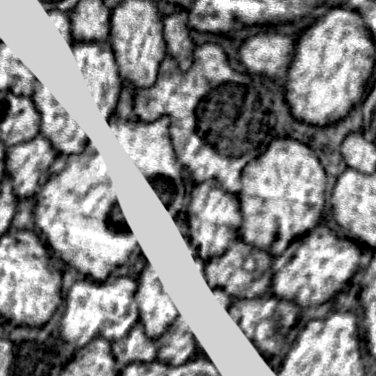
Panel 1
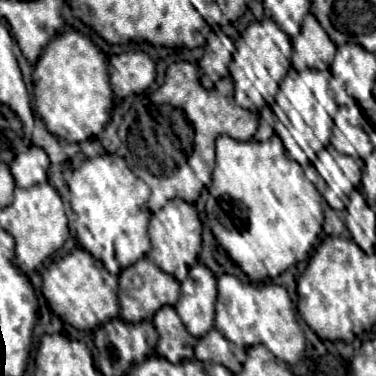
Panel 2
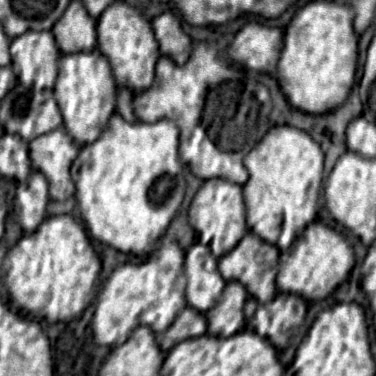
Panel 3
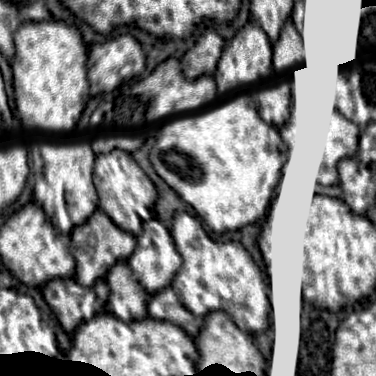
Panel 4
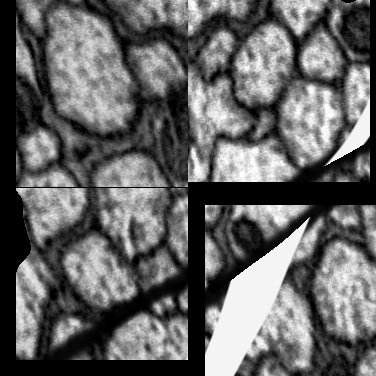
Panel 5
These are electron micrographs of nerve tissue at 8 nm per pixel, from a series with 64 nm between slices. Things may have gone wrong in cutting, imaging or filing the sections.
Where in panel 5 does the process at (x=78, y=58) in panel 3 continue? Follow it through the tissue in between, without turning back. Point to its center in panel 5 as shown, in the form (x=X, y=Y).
(x=315, y=113)

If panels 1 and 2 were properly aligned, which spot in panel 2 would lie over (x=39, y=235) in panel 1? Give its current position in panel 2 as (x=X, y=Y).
(x=318, y=240)

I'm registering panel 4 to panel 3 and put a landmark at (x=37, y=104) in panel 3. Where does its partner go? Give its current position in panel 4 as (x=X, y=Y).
(x=353, y=82)

